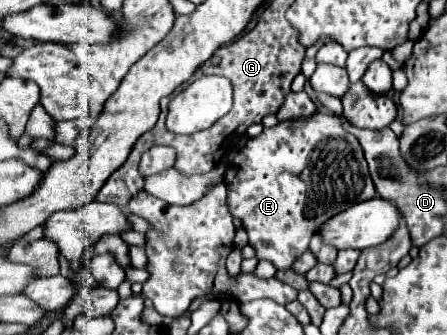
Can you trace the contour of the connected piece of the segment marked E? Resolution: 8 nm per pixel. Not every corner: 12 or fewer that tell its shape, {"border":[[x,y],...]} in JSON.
{"border":[[333,113],[279,121],[225,171],[259,259],[291,269],[377,195]]}

